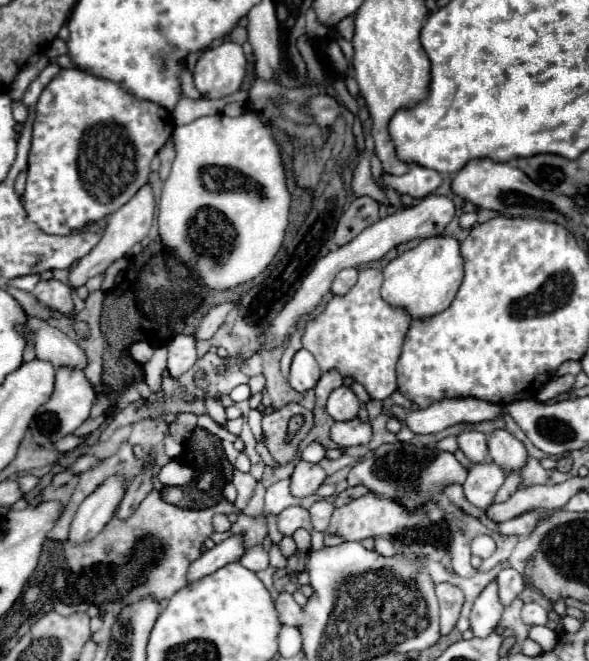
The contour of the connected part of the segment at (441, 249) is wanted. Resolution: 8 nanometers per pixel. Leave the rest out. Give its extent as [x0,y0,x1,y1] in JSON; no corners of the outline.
[381,236,463,320]

